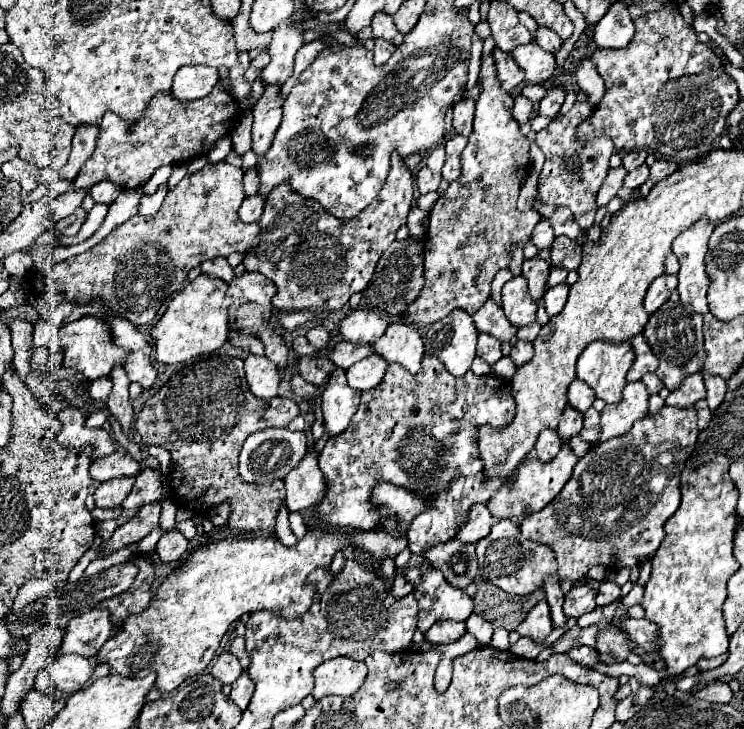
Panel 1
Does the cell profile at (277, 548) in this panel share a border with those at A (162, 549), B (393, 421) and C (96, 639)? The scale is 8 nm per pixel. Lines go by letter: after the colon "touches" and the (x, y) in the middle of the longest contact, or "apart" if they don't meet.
A: touches (183, 558)
B: touches (383, 530)
C: touches (104, 642)

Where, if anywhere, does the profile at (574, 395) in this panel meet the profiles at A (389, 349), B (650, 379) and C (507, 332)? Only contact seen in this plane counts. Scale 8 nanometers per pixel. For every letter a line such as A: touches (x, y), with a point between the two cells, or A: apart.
A: apart
B: apart
C: apart

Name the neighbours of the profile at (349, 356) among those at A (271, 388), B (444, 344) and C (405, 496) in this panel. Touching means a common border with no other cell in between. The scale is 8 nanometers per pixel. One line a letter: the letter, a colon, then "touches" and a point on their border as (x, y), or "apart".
A: apart
B: apart
C: apart

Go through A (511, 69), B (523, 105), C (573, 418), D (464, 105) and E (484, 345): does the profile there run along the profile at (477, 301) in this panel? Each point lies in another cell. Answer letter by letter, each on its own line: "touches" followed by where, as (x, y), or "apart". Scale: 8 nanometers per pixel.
A: touches (497, 77)
B: touches (512, 114)
C: apart
D: touches (473, 119)
E: apart

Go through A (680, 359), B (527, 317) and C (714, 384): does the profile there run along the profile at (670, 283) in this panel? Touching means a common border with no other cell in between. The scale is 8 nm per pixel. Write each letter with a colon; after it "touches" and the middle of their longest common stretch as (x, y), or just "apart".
A: touches (659, 307)
B: apart
C: apart

